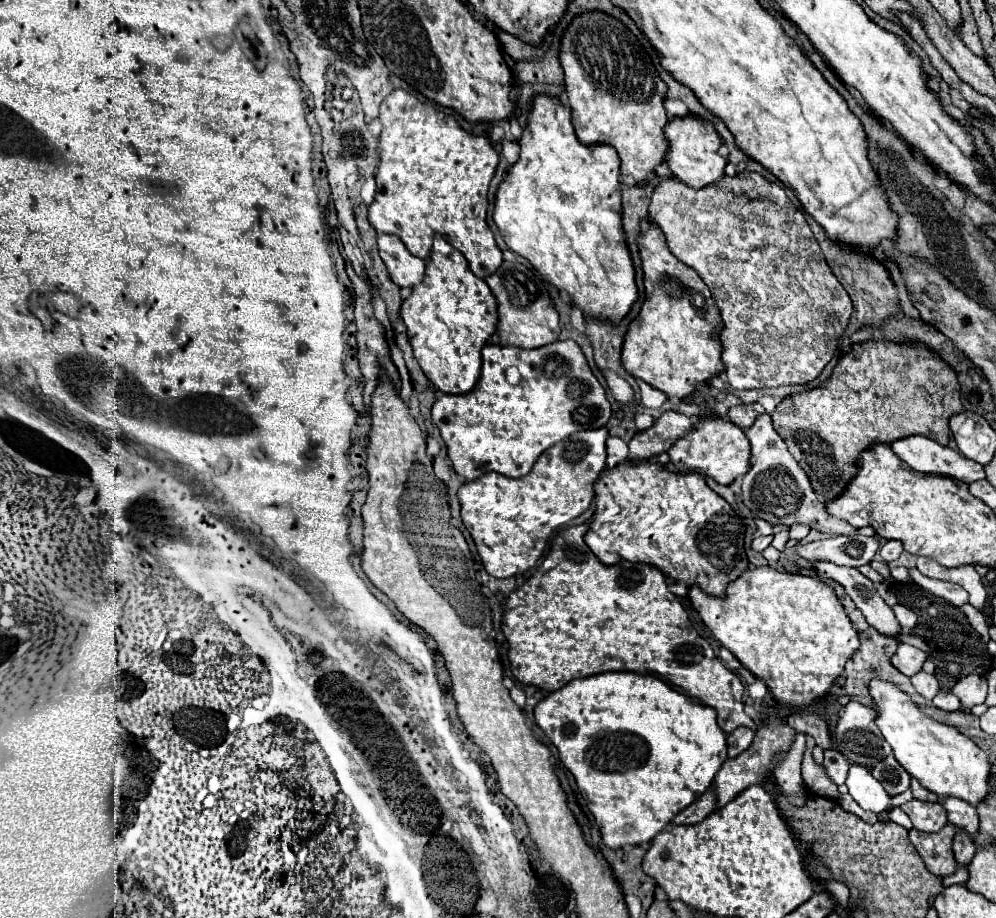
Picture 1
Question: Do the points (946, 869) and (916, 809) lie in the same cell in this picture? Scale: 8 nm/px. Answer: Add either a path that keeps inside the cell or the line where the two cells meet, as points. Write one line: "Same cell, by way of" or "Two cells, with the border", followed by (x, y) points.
Two cells, with the border (913, 828), (915, 828), (915, 830), (920, 830), (921, 832), (935, 833), (945, 828), (945, 826), (947, 826), (947, 824), (949, 823)

